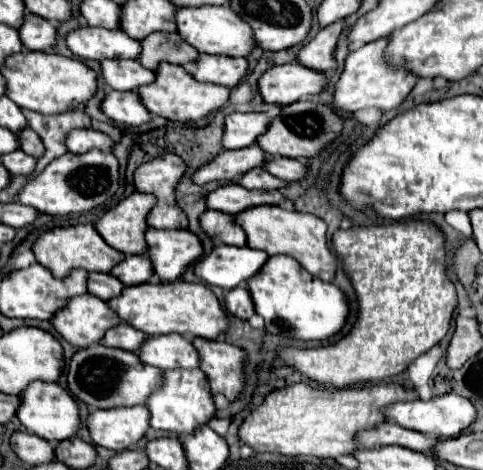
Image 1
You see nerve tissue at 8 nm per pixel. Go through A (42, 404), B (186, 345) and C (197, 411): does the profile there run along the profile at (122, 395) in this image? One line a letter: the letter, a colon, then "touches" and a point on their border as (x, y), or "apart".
A: touches (74, 397)
B: touches (148, 363)
C: touches (155, 388)

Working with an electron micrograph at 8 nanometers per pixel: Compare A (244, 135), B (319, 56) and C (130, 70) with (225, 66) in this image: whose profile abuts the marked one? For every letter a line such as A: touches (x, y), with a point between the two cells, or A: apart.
A: apart
B: apart
C: apart

